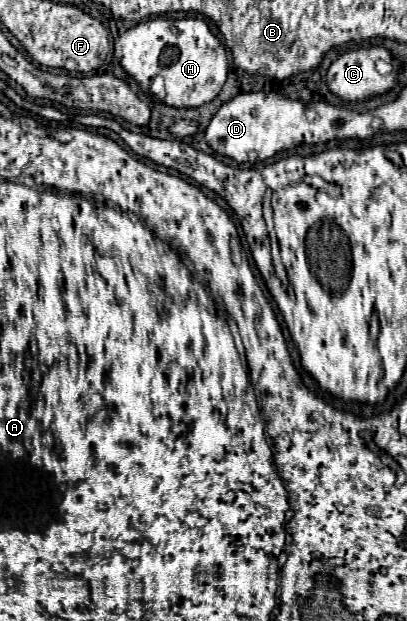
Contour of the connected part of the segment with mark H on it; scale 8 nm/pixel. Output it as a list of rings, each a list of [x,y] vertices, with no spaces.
[[[147,19],[127,29],[115,41],[115,59],[141,85],[147,87],[153,75],[165,79],[163,103],[171,107],[201,107],[213,101],[229,70],[227,51],[201,19]]]

